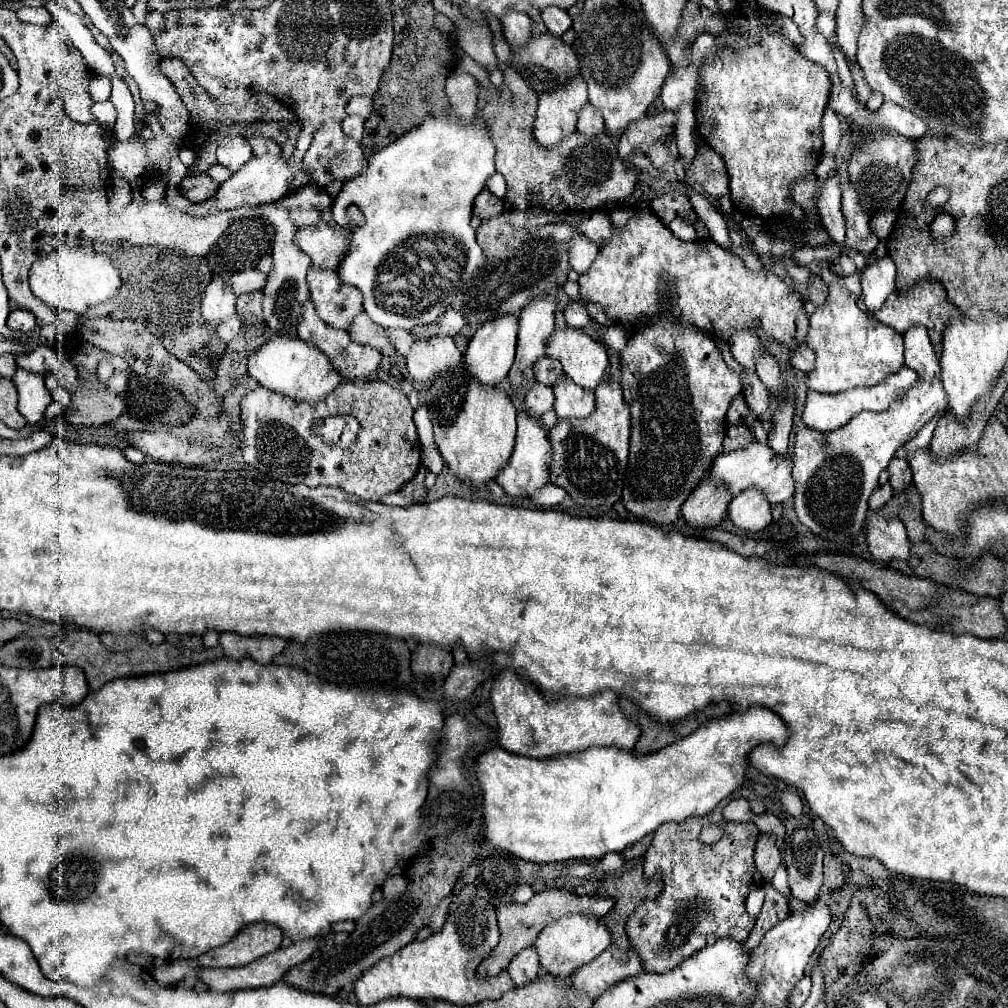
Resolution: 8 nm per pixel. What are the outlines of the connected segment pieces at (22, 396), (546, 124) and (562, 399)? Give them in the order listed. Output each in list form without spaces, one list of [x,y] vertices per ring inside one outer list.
[[[16,365],[12,380],[19,393],[19,413],[27,419],[27,423],[35,425],[53,399],[49,389],[45,387],[45,377],[41,373],[31,373]]]
[[[581,77],[567,81],[565,87],[559,87],[555,93],[543,93],[539,97],[539,107],[533,123],[533,139],[543,147],[555,147],[567,135],[575,131],[577,113],[587,103],[587,83]]]
[[[567,375],[559,377],[555,389],[555,413],[559,419],[583,419],[595,411],[593,391],[575,385]]]

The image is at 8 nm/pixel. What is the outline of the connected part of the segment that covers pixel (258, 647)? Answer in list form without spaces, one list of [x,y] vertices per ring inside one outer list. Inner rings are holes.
[[[221,633],[219,641],[221,641],[221,647],[227,657],[231,657],[231,659],[251,657],[259,663],[271,663],[273,657],[279,655],[285,647],[285,639],[267,637],[267,635],[243,637],[239,633]]]

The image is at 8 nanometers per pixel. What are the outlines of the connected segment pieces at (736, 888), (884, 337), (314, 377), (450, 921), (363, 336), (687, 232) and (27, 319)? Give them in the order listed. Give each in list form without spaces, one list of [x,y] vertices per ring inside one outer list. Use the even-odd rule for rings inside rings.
[[[721,805],[705,817],[689,817],[681,823],[663,823],[645,853],[645,875],[661,875],[663,893],[643,901],[627,919],[625,931],[639,953],[643,969],[665,973],[707,945],[707,937],[729,937],[745,941],[755,919],[745,911],[747,895],[761,885],[753,853],[759,829],[753,821],[731,823],[721,815]],[[703,823],[721,823],[723,837],[715,845],[703,845],[699,833]]]
[[[841,283],[829,285],[827,303],[815,309],[815,313],[809,317],[809,333],[805,343],[817,353],[815,369],[807,373],[807,387],[819,393],[841,393],[853,387],[871,387],[883,381],[895,369],[899,369],[899,365],[903,365],[903,335],[897,333],[893,327],[879,323],[873,315],[863,313],[857,307],[857,299]]]
[[[273,337],[269,343],[265,343],[249,357],[249,375],[275,393],[307,403],[323,401],[341,383],[341,375],[333,369],[327,357],[299,337]]]
[[[473,899],[469,905],[461,905],[459,911],[449,913],[441,931],[429,935],[423,941],[413,939],[391,957],[375,963],[355,983],[353,991],[361,1005],[373,1005],[383,999],[409,997],[409,999],[447,999],[455,1005],[473,1005],[485,999],[499,999],[505,991],[513,989],[509,975],[477,977],[477,965],[499,943],[499,929],[495,907],[483,899]]]
[[[363,311],[359,313],[359,317],[355,317],[355,321],[351,323],[349,327],[349,335],[355,343],[361,343],[361,345],[371,345],[375,349],[379,349],[383,355],[387,357],[395,357],[397,355],[397,349],[393,347],[393,343],[389,341],[387,333],[375,325],[369,315]]]
[[[675,217],[675,219],[669,223],[669,229],[671,229],[671,233],[673,233],[675,237],[679,237],[679,239],[683,239],[683,241],[693,241],[693,239],[697,237],[693,225],[691,225],[687,219],[683,219],[683,217]]]
[[[17,309],[17,311],[11,311],[9,313],[9,319],[7,319],[7,327],[13,329],[13,331],[31,331],[35,327],[35,315],[25,311],[25,309]]]

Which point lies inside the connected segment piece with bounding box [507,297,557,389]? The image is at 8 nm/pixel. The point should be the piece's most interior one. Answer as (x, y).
(537, 321)

